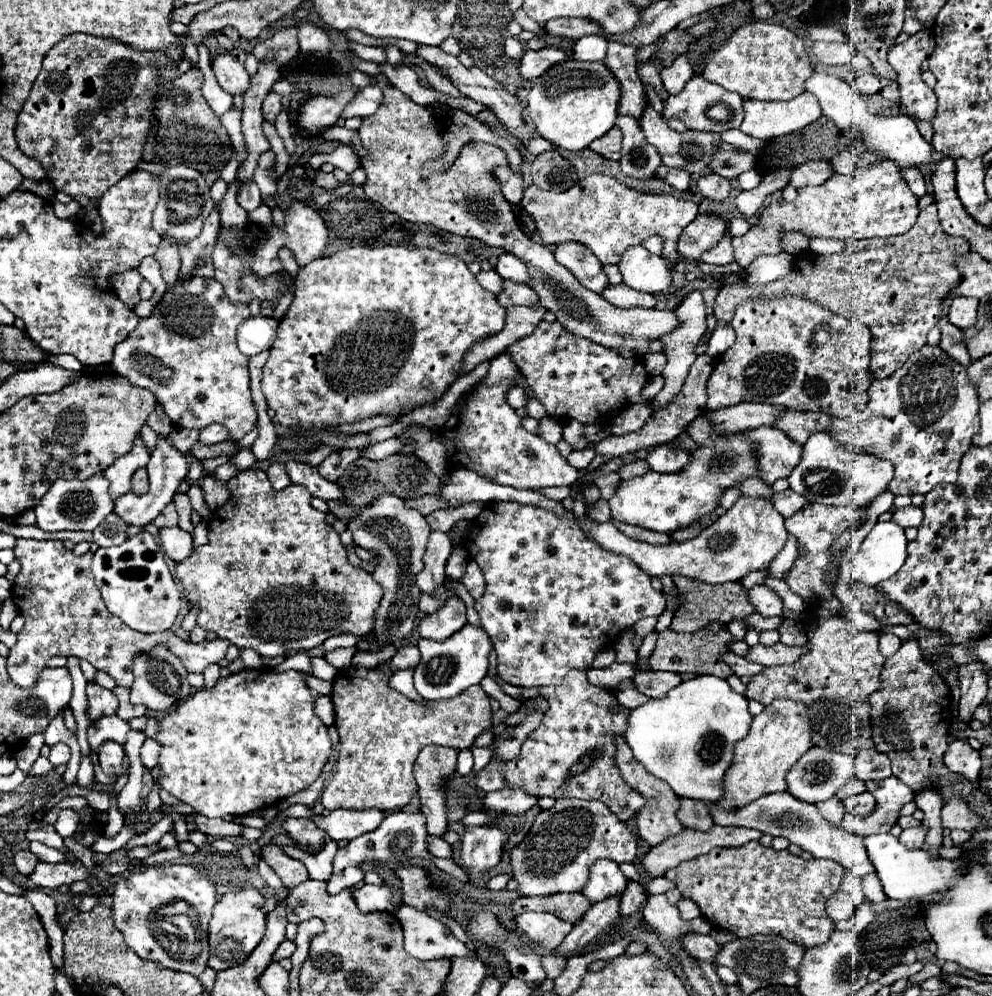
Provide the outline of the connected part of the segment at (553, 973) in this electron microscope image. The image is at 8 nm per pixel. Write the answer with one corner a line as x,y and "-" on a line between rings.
555,954
542,956
541,962
547,972
547,977
550,979
555,979
557,976
560,976
567,965
566,958
559,958

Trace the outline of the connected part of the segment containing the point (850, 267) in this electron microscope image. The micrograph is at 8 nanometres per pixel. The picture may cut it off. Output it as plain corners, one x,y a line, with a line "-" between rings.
931,204
919,214
913,228
901,236
847,240
847,248
841,254
831,256
797,256
793,270
785,278
767,286
723,286
717,294
713,312
717,322
731,322
735,308
747,298
763,298
765,294
799,294
805,300
817,300
819,306
847,320
861,322
871,330
869,368
873,378
887,378
903,366
911,352
925,346
927,332
943,314
941,300
961,282
953,258
965,252
969,252
969,244
963,238
943,232
937,218
937,206

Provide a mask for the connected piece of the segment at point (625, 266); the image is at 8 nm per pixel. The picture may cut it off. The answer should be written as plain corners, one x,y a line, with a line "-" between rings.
629,246
617,266
623,282
639,292
657,294
667,290
671,284
671,274
665,260
651,254
643,246

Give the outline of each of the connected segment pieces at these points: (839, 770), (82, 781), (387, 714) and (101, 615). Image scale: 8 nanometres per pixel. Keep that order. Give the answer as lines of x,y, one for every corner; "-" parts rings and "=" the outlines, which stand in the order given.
811,748
789,772
787,772
787,782
789,782
789,792
795,794
795,798
803,800
803,802
821,802
827,800
831,796
835,796
837,790
841,790
845,786
847,780
855,778
855,762
853,756
849,754
841,754
841,752
833,752
827,748
=
81,758
81,768
77,774
77,786
81,786
81,788
93,786
93,764
89,758
=
345,668
335,676
333,692
335,726
339,722
339,758
321,802
327,810
399,810
417,794
413,762
425,744
445,744
457,750
469,748
473,740
491,726
489,696
481,686
471,686
459,698
419,704
387,686
377,670
=
17,540
15,556
21,562
21,572
15,578
13,602
25,618
23,630
17,634
19,640
11,648
7,658
7,672
17,686
33,688
39,680
41,670
53,656
77,656
91,662
97,670
107,672
119,686
133,684
131,660
135,652
147,652
155,644
171,646
171,652
179,656
189,672
203,672
209,664
217,664
225,658
231,642
211,640
211,642
185,642
173,632
143,634
125,626
117,616
113,616
93,584
91,574
91,554
75,556
63,546
61,540

